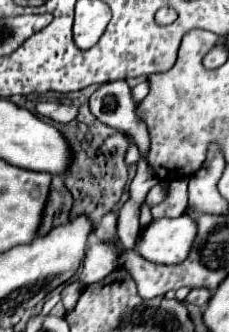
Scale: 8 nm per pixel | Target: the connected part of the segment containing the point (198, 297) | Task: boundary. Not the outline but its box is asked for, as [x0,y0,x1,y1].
[186,288,212,308]

